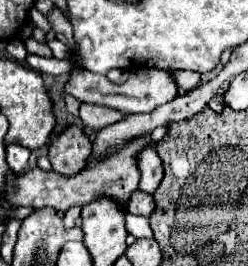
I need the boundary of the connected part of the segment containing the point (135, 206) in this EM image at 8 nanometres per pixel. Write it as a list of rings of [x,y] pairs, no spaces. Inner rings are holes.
[[[141,190],[135,192],[131,196],[131,202],[129,202],[129,208],[127,208],[131,214],[135,216],[145,216],[149,218],[153,214],[153,196],[151,194],[143,194]]]

